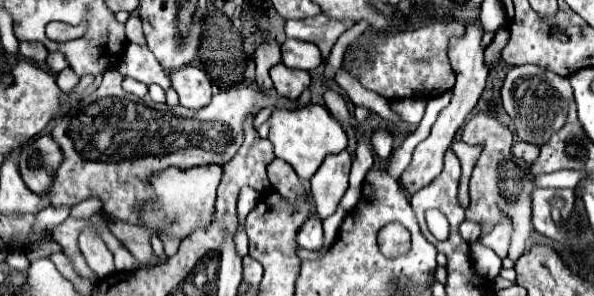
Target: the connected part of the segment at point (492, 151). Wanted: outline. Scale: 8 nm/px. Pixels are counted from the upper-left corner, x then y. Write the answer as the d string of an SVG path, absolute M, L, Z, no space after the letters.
M491 109L477 113L471 117L465 127L461 139L469 145L483 145L483 151L475 163L469 195L471 203L467 207L467 219L475 223L485 225L497 225L503 215L509 215L513 221L513 233L511 233L511 247L509 247L509 259L517 261L523 251L525 243L533 231L531 225L531 191L535 189L535 179L531 171L525 171L525 165L519 165L511 153L513 145L513 133L509 127L505 127Z

